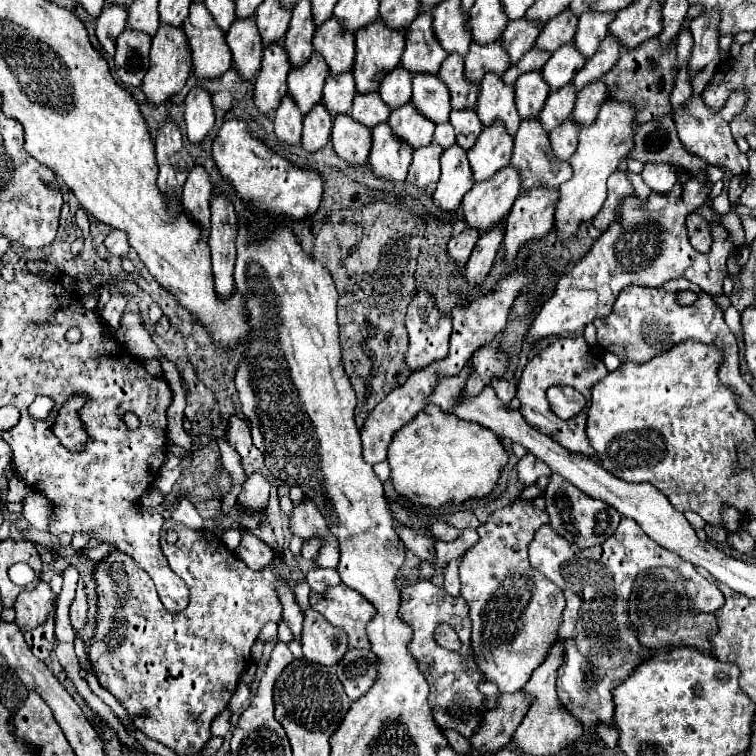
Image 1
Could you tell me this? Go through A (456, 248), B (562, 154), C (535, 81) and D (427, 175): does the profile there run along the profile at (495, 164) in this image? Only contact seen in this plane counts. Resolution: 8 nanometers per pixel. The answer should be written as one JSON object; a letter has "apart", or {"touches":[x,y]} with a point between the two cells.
{"A":"apart","B":"apart","C":"apart","D":"apart"}

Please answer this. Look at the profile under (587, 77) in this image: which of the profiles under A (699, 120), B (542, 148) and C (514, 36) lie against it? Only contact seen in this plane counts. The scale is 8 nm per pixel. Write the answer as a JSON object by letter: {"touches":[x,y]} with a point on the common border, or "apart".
{"A":"apart","B":"apart","C":"apart"}

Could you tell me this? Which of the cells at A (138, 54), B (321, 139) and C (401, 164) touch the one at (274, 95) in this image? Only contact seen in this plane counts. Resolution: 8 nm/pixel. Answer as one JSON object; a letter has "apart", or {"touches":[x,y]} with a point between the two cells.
{"A":"apart","B":"apart","C":"apart"}

